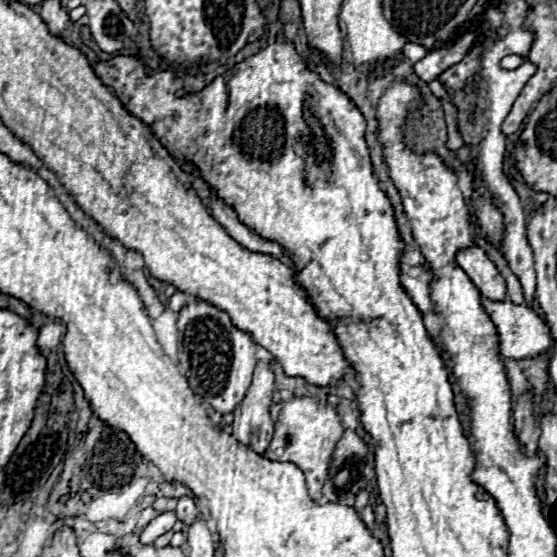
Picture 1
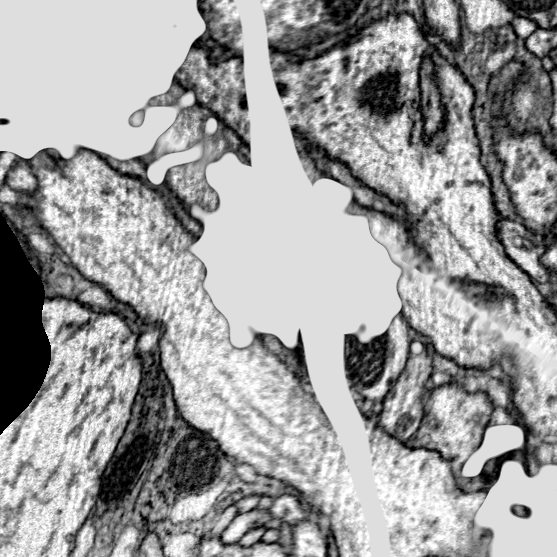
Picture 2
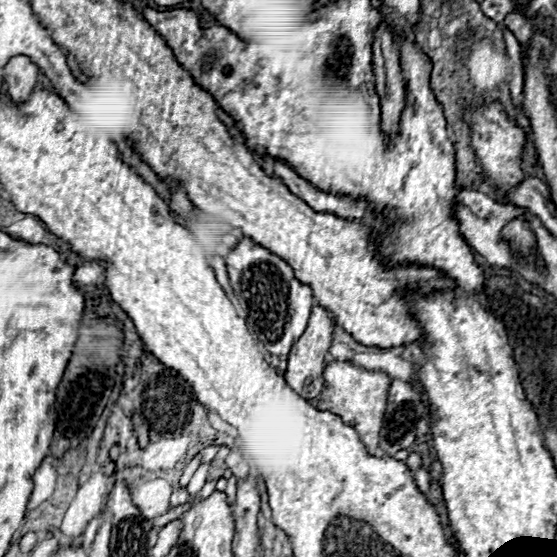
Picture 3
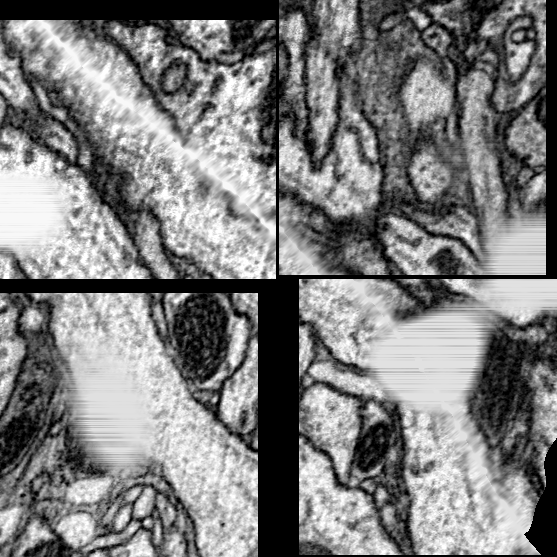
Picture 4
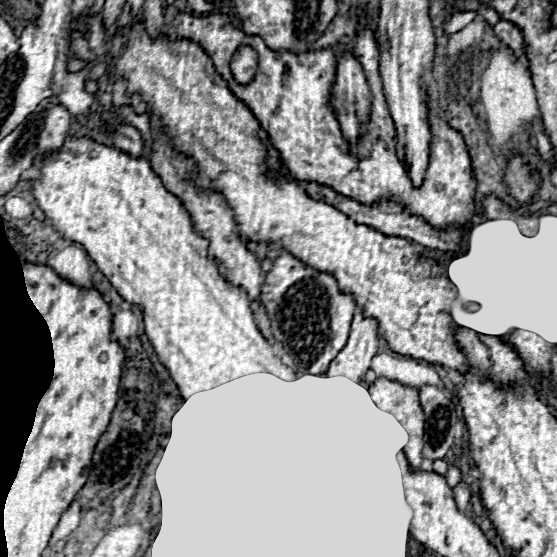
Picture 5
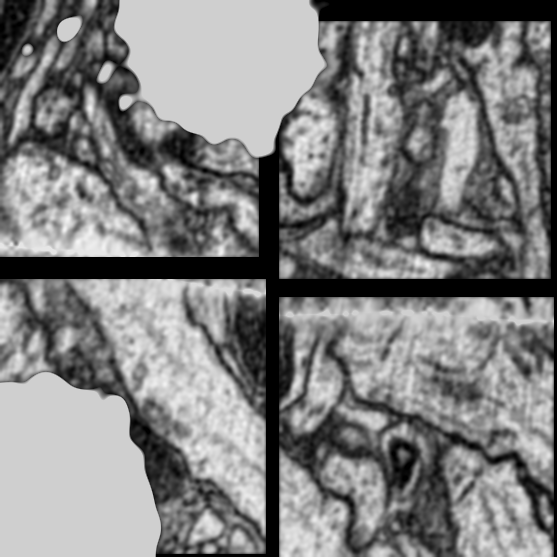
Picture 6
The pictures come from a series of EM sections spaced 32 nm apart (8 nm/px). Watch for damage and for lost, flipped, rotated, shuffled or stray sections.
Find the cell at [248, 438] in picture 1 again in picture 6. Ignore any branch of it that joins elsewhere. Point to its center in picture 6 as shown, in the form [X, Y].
[327, 378]

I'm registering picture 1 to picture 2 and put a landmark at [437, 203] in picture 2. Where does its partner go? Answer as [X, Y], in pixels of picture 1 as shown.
[333, 239]

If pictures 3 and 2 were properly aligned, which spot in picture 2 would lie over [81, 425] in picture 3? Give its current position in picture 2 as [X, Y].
[120, 492]

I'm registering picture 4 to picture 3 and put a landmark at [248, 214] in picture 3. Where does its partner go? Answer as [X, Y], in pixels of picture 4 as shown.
[211, 255]

